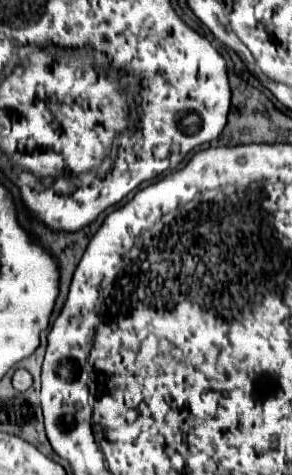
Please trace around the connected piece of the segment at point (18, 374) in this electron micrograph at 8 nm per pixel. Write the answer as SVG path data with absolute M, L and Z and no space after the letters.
M18 368L12 376L12 386L18 390L18 392L26 392L30 386L32 386L32 376L28 370L24 368Z

